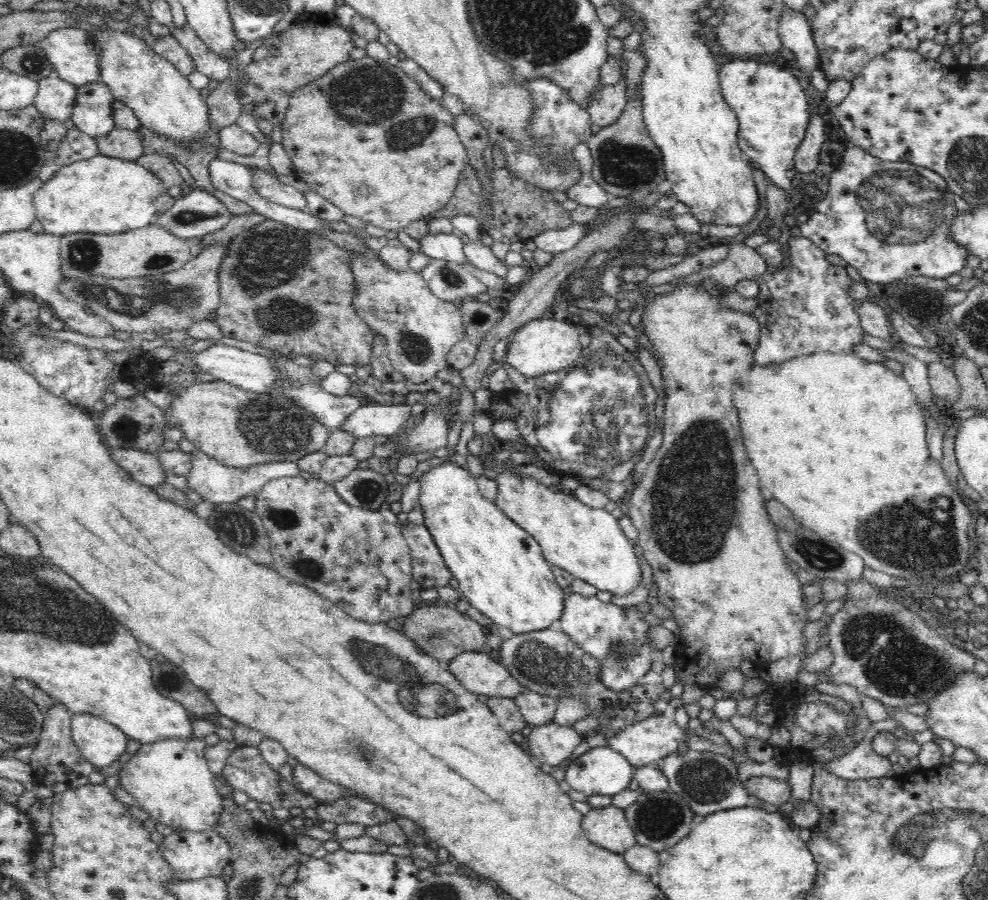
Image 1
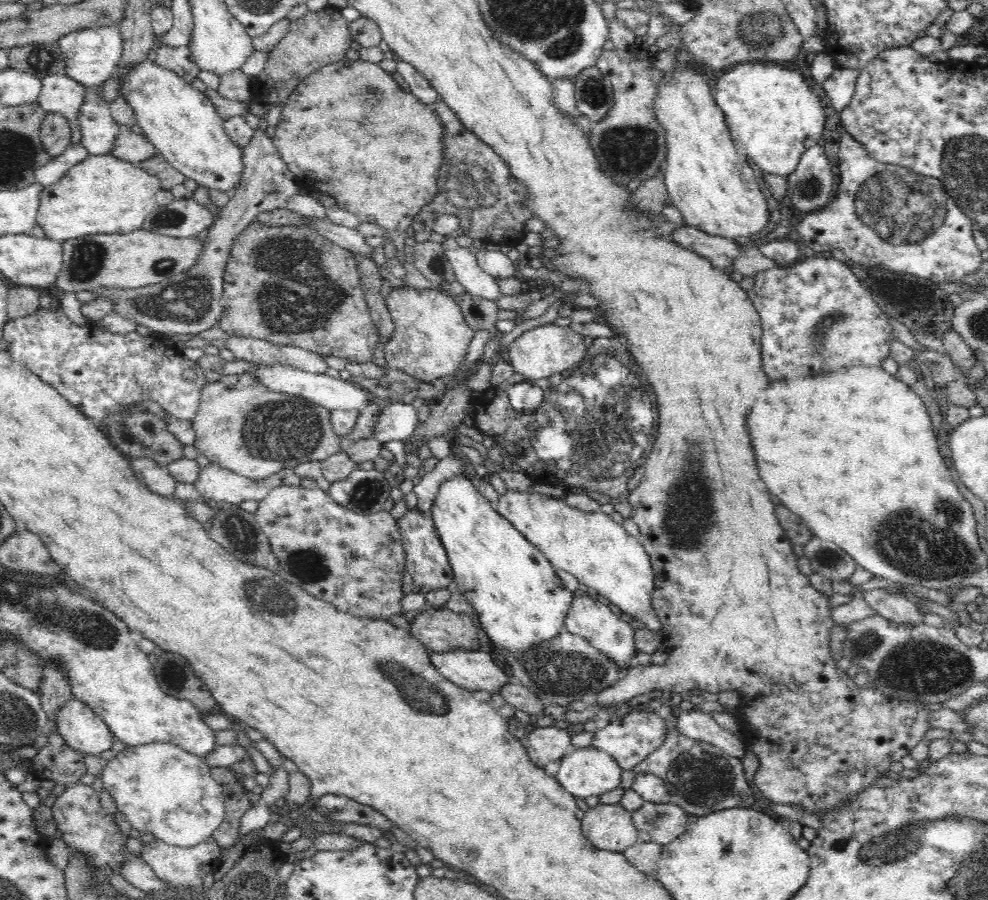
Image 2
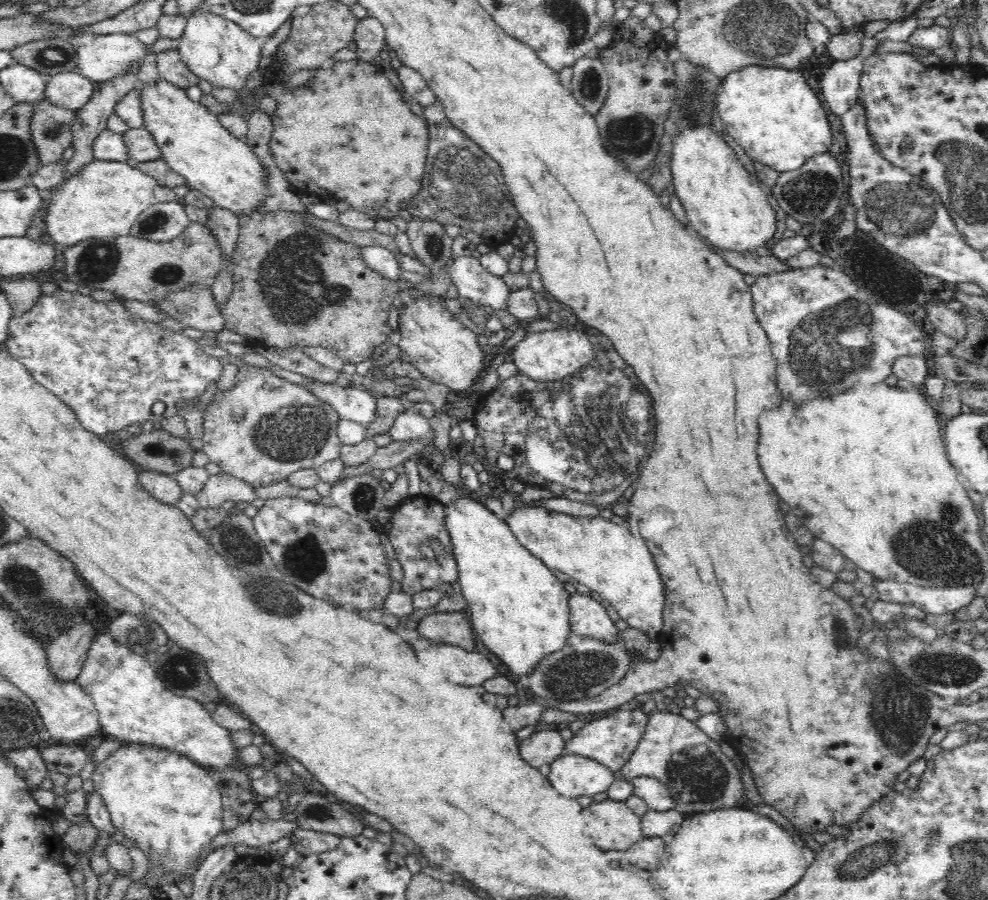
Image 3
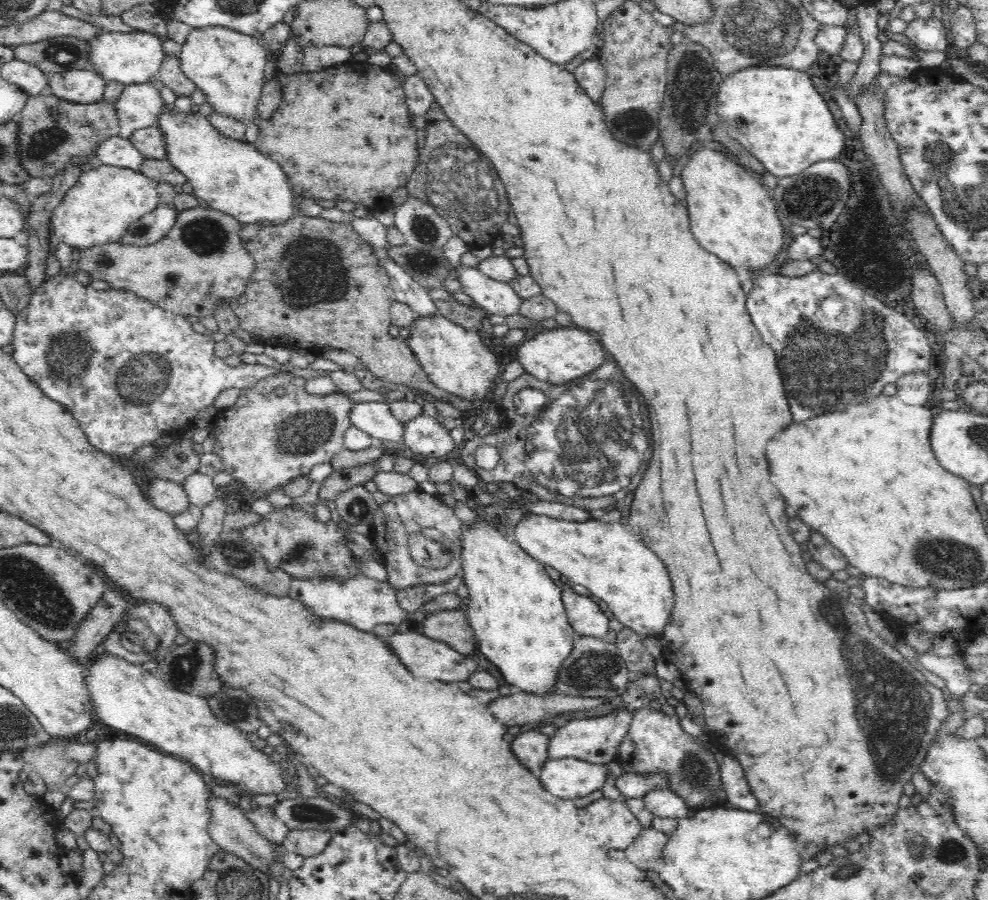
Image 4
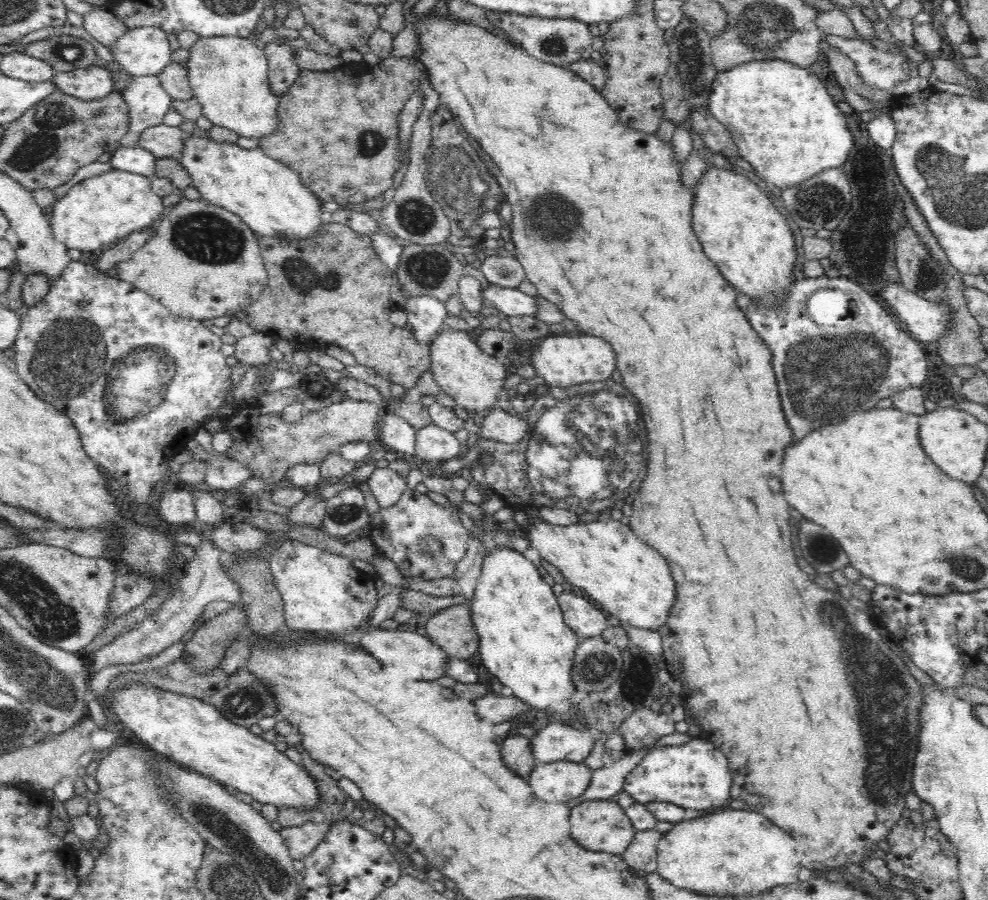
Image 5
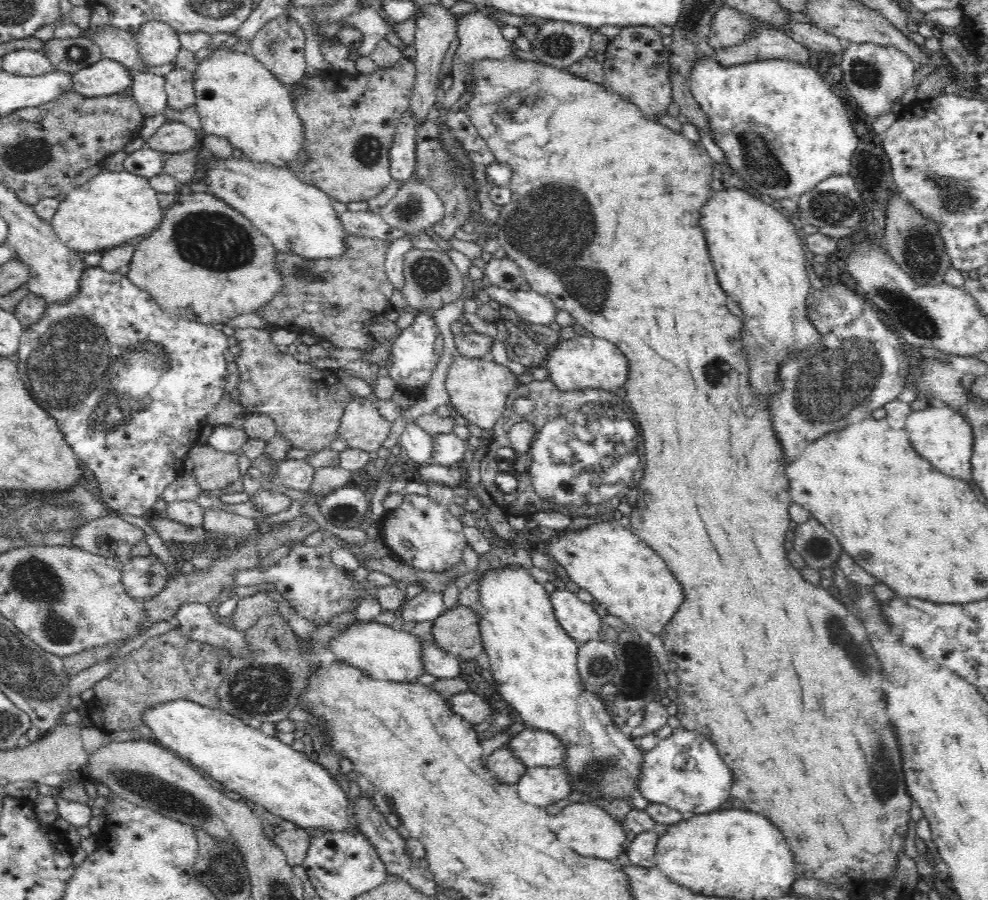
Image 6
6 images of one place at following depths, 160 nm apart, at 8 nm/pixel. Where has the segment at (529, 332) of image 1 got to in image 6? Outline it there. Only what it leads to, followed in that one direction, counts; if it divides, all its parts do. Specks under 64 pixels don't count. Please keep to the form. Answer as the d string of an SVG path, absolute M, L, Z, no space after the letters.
M578 335L572 340L560 340L542 366L548 370L549 380L564 392L586 388L602 388L615 392L624 387L629 378L628 358L608 340L591 335Z

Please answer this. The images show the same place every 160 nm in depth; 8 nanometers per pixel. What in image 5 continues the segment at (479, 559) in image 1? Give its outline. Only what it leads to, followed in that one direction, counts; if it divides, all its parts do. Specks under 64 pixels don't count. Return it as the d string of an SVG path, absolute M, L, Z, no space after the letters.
M508 547L492 550L483 560L470 612L479 636L477 659L512 688L513 696L531 708L546 710L550 722L586 726L570 701L575 693L571 674L577 638L565 623L556 594L532 562Z

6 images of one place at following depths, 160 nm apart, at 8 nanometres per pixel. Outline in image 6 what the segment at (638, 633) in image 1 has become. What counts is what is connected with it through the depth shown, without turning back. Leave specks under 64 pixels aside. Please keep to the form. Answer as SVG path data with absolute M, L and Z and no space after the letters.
M556 589L550 594L560 626L578 643L599 638L603 622L591 603L586 603L570 590Z

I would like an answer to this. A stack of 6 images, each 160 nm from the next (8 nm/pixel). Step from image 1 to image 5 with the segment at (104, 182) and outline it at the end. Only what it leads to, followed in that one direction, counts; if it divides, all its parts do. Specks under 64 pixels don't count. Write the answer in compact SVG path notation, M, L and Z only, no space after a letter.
M116 169L100 175L86 178L83 182L74 185L53 206L51 229L55 239L64 243L68 248L77 248L80 251L92 252L98 248L104 250L109 246L120 242L136 232L159 222L162 211L165 209L163 198L153 191L152 177L142 176L132 172L124 172Z

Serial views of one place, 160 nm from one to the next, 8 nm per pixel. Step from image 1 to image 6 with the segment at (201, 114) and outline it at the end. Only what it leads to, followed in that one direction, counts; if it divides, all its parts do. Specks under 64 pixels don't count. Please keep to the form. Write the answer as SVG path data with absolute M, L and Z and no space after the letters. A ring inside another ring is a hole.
M208 154L202 156L200 168L200 178L209 186L207 192L224 200L226 204L248 218L256 229L273 242L279 252L296 254L308 260L336 258L346 252L344 240L348 233L340 224L340 217L332 207L331 198L320 188L296 178L290 168L276 168L263 162L252 162L243 155L239 159L230 156L226 160L216 160ZM238 188L246 188L246 194L244 196L238 194Z

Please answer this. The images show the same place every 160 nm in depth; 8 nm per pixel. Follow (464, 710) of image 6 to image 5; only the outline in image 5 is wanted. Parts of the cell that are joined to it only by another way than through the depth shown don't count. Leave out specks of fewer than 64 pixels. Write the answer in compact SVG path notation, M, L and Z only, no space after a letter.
M494 692L482 695L482 698L477 698L472 703L478 716L482 720L492 722L494 725L510 721L516 718L518 714L529 712L533 709L515 696L502 697Z

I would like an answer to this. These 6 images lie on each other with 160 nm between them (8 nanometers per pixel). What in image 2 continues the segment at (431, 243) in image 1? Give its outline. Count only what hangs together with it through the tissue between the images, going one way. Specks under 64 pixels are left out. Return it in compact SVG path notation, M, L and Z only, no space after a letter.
M452 235L445 236L442 245L452 265L456 281L465 288L466 293L494 301L503 295L498 281L480 268L476 254L470 252L469 248L460 246Z

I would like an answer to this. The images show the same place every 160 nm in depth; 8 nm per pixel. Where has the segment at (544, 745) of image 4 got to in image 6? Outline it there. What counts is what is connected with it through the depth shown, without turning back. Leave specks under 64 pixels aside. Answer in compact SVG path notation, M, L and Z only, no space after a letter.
M505 745L486 756L484 766L494 773L496 780L500 780L500 783L510 785L517 784L527 769L527 766L524 766Z

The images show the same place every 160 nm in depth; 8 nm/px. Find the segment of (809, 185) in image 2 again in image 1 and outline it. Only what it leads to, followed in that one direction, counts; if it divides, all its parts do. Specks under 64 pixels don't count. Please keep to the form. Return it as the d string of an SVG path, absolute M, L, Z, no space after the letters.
M809 100L811 106L810 122L804 134L804 140L796 152L794 160L798 174L812 174L820 164L820 154L824 144L824 121L818 115L818 110L813 108L814 100Z

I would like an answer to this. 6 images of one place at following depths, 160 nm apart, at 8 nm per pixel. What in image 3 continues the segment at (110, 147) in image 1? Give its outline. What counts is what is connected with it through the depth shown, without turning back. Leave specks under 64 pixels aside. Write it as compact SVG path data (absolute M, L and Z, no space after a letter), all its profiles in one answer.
M146 127L132 128L123 132L122 135L128 147L128 163L131 161L143 163L161 159L160 147Z

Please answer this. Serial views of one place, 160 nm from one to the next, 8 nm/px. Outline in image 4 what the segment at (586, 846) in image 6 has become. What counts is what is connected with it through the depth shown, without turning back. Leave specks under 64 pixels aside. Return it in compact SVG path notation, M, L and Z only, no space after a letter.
M603 797L583 806L578 812L580 832L596 838L598 846L626 851L642 832L642 824L624 800Z

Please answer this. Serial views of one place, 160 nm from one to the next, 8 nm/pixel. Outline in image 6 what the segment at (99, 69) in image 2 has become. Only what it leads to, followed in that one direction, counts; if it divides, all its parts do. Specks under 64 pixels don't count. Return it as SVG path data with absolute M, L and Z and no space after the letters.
M160 21L142 24L136 36L138 51L144 65L162 66L176 60L181 44L172 26Z

